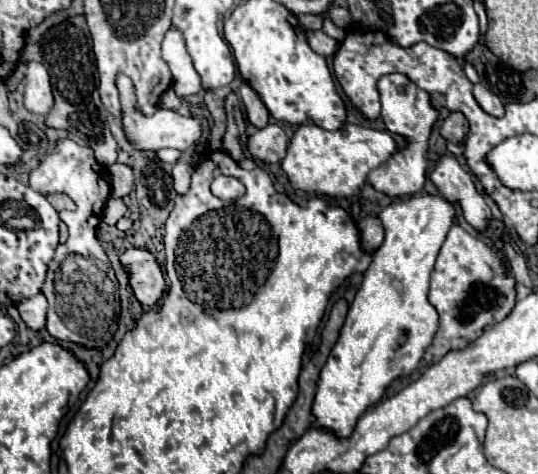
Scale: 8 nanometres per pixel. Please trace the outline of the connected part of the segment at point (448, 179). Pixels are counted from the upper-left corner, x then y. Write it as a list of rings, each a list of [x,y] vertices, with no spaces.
[[[441,155],[441,159],[435,161],[429,179],[435,183],[439,193],[445,195],[445,199],[451,199],[461,207],[465,221],[477,231],[485,229],[493,219],[485,199],[475,191],[471,177],[453,155]]]

